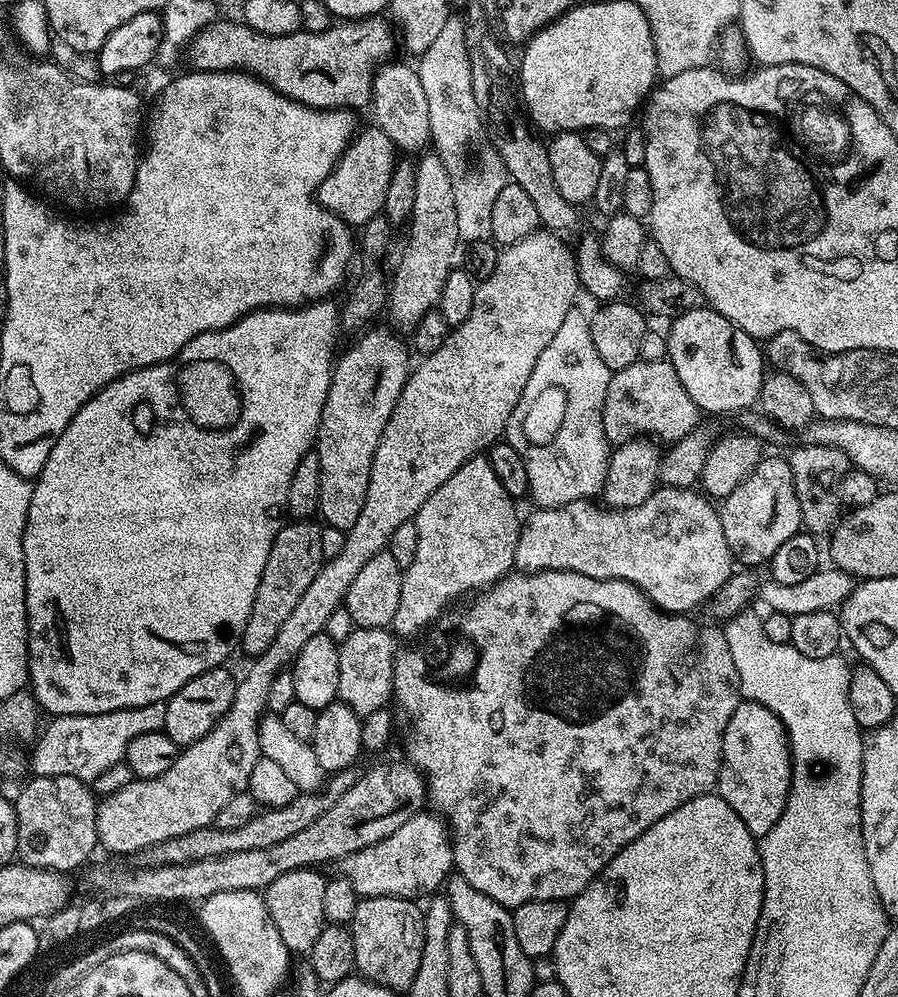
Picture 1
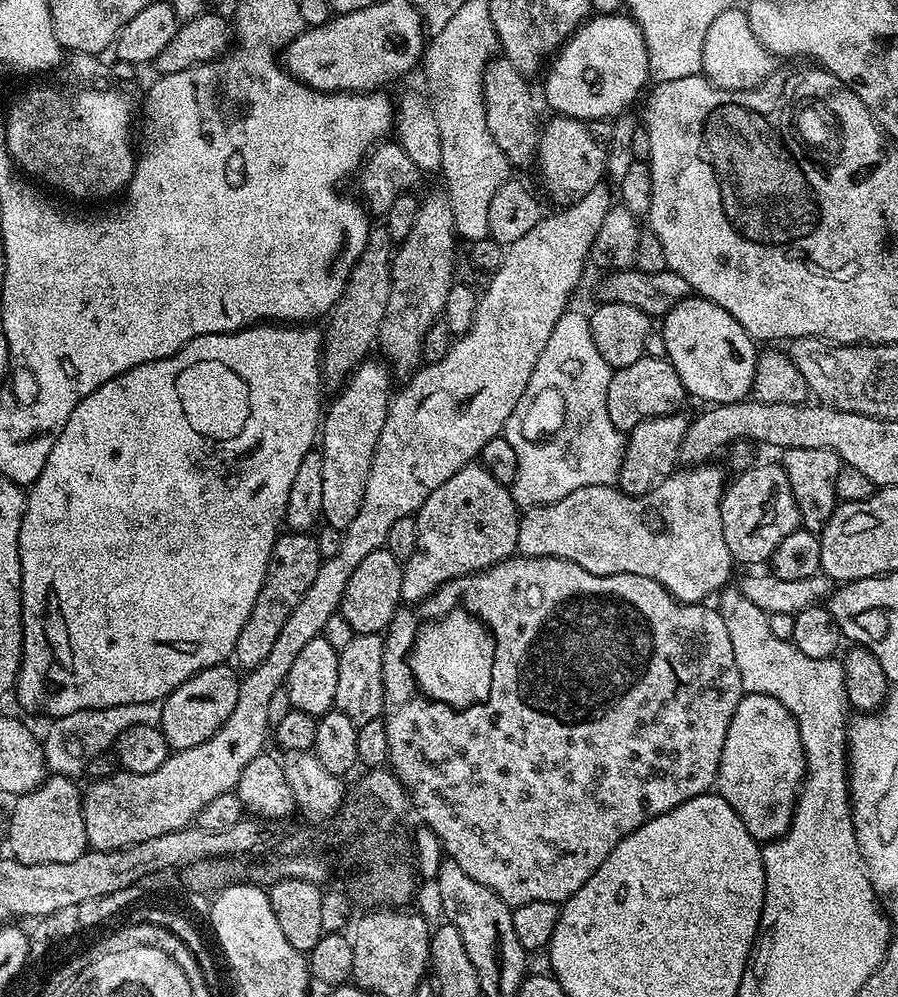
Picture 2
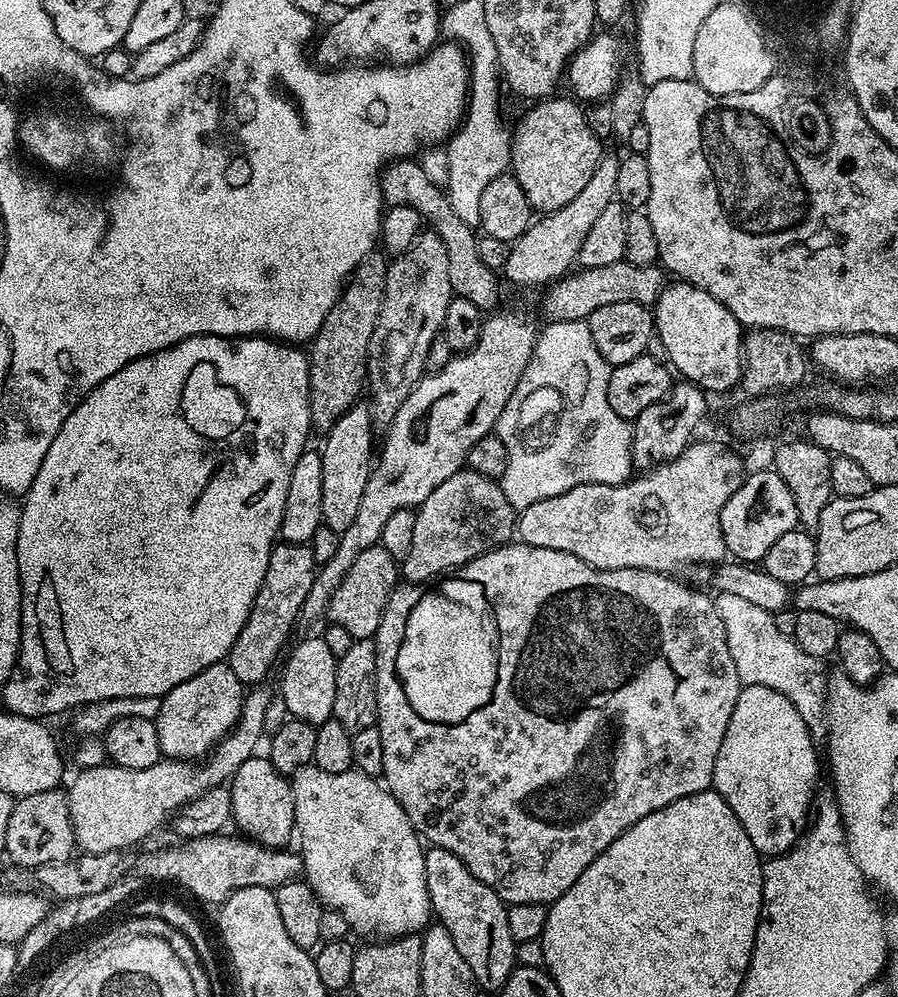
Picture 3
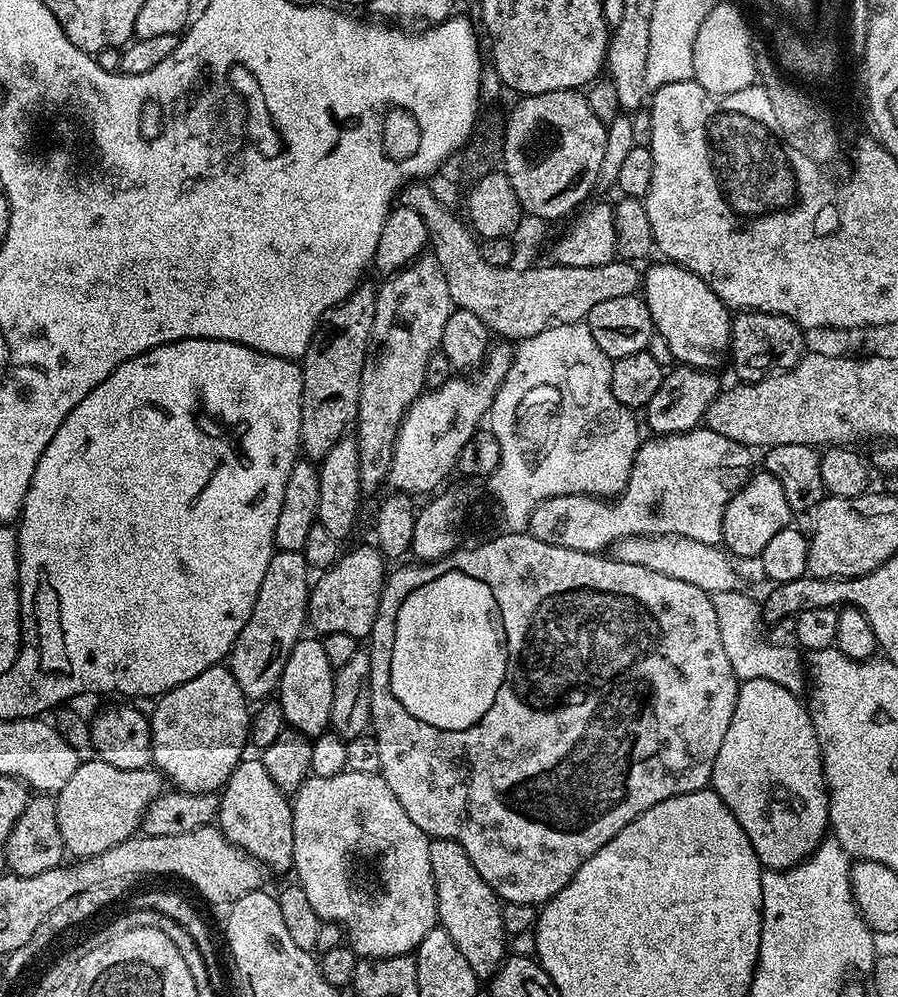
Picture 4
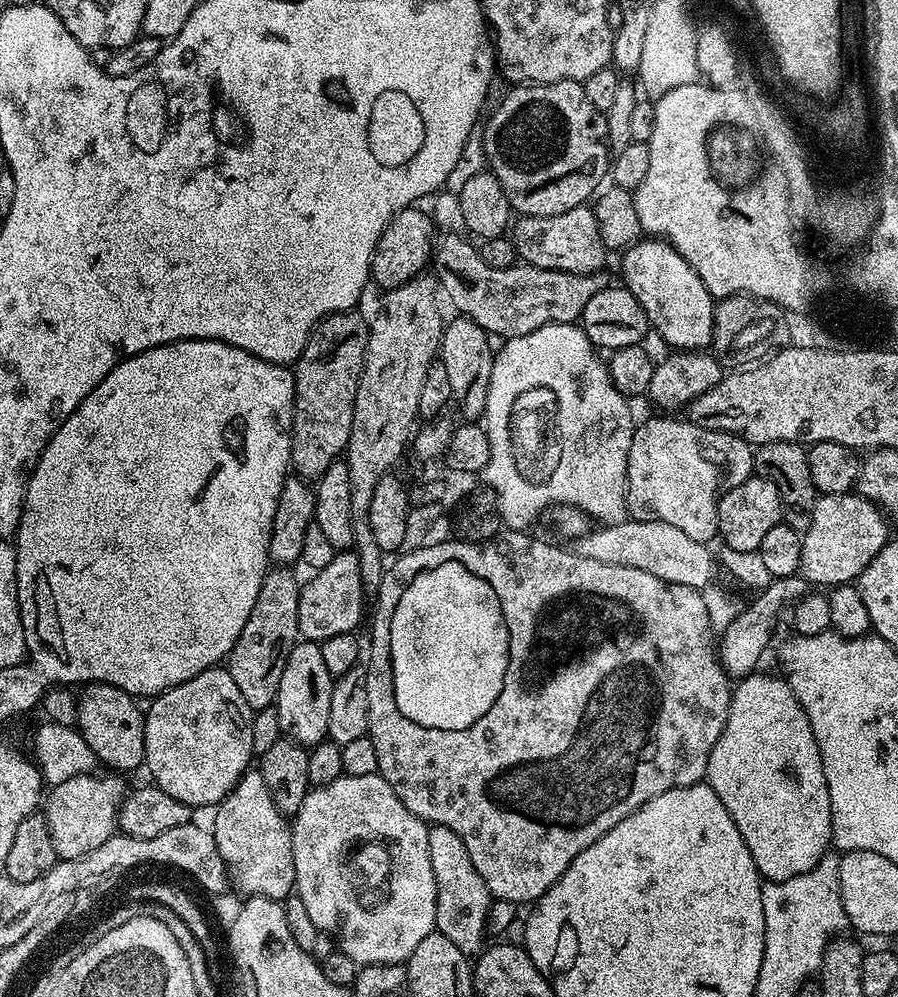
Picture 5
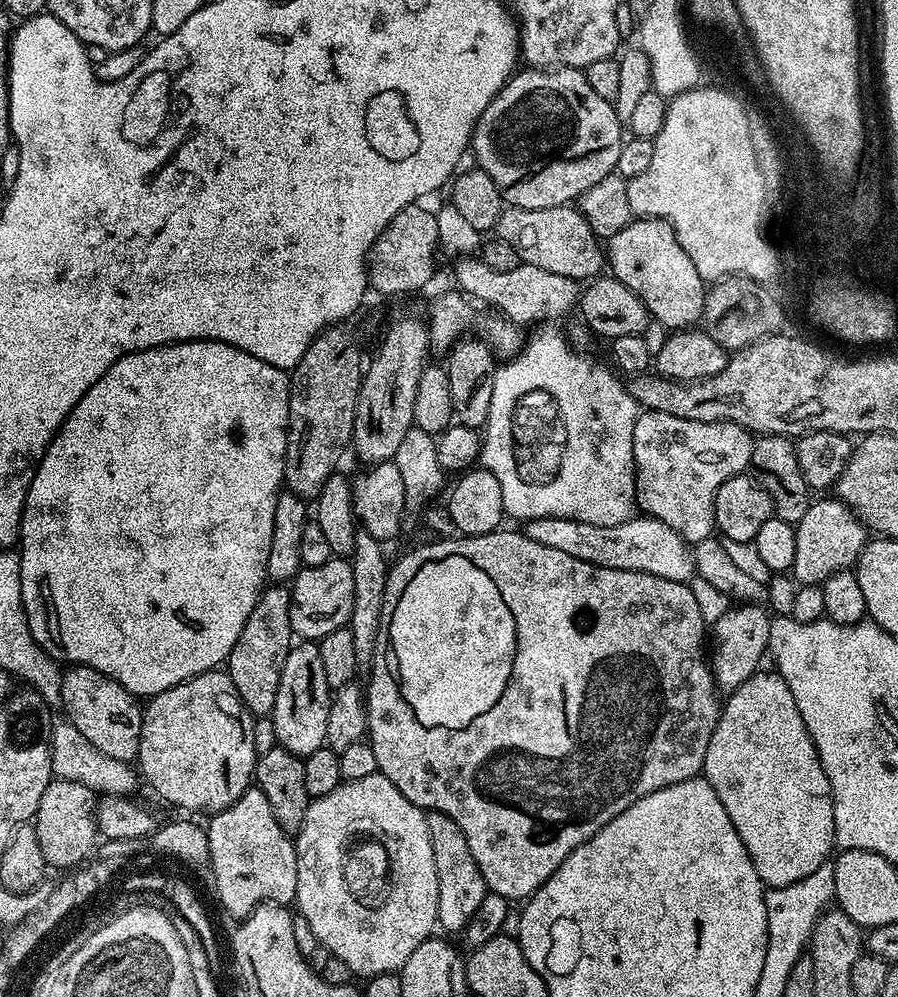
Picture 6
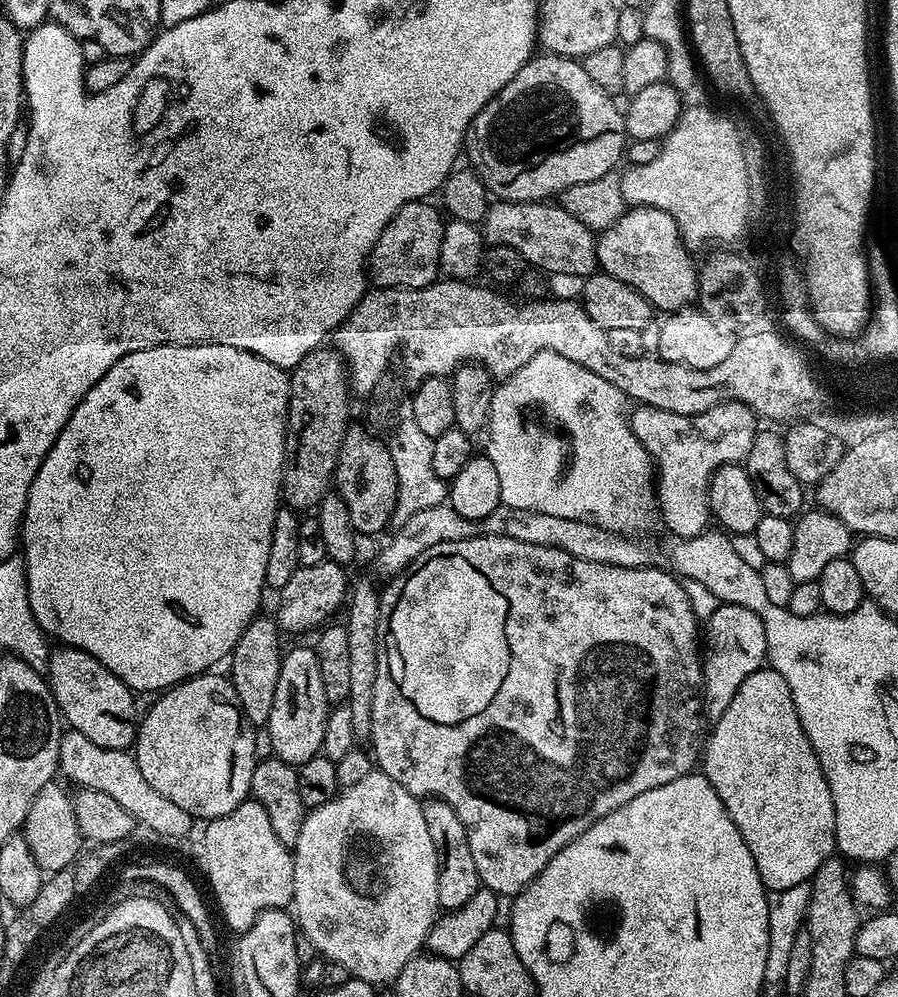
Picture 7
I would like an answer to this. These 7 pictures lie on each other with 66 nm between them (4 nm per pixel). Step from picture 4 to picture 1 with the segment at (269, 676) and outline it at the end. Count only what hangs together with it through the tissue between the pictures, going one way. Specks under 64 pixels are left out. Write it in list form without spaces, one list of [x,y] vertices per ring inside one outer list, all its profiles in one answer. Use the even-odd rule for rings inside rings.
[[[300,518],[296,524],[285,523],[274,538],[274,546],[270,550],[270,558],[266,558],[266,570],[262,570],[262,582],[258,582],[258,594],[254,598],[254,606],[250,618],[246,622],[244,637],[239,647],[244,648],[248,658],[260,656],[270,650],[270,642],[278,638],[278,630],[282,630],[282,622],[298,606],[302,594],[310,587],[310,582],[318,578],[318,570],[324,565],[322,554],[322,527],[308,518]]]

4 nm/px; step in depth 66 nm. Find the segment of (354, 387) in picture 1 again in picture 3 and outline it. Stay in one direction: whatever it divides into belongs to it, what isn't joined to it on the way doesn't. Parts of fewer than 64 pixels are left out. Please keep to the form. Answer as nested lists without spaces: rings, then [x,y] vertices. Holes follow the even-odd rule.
[[[357,402],[351,408],[347,408],[334,422],[332,428],[327,429],[324,440],[324,448],[319,449],[322,458],[322,518],[323,527],[334,530],[335,532],[345,532],[350,527],[350,522],[358,515],[358,505],[362,502],[362,490],[366,490],[368,474],[374,467],[374,444],[372,448],[372,430],[374,423],[371,418],[369,405],[364,402]]]

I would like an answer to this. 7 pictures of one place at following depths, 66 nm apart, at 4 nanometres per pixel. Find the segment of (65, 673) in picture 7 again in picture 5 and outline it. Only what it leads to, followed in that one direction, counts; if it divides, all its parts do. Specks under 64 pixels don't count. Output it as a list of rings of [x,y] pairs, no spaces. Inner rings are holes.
[[[90,684],[79,693],[76,701],[75,727],[86,738],[86,746],[94,750],[97,761],[101,765],[109,764],[109,769],[120,774],[129,774],[136,767],[144,764],[144,717],[145,713],[139,708],[137,701],[128,692],[118,690],[109,684]]]

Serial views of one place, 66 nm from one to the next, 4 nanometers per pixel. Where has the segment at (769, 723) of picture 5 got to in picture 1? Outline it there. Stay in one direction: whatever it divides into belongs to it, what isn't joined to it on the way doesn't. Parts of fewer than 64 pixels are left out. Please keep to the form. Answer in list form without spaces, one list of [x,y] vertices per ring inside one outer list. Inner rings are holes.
[[[744,700],[734,710],[726,726],[720,751],[720,773],[716,776],[715,791],[746,822],[746,830],[757,838],[765,836],[772,829],[774,822],[782,818],[782,810],[788,801],[788,791],[792,785],[792,750],[788,747],[788,732],[773,712],[766,710],[753,700]]]

